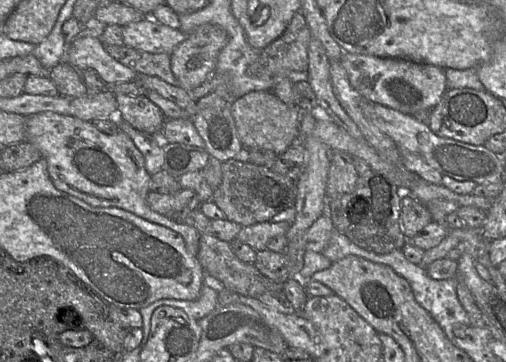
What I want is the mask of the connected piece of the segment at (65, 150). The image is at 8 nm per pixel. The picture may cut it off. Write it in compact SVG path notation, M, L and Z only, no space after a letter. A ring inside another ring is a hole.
M44 112L26 116L26 141L33 144L45 158L49 176L57 189L71 194L91 206L121 208L177 232L183 237L187 250L197 256L200 233L185 223L177 223L153 211L147 204L146 197L150 192L151 176L146 171L143 155L127 134L120 130L115 134L105 134L99 131L91 121L84 121L71 115Z

